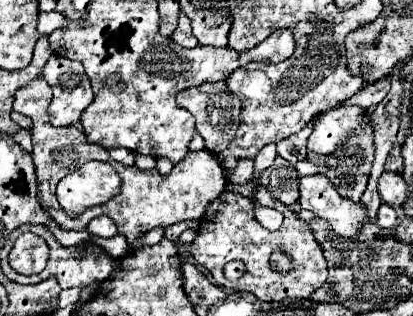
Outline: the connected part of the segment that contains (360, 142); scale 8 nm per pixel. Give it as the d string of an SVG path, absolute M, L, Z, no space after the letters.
M367 127L357 135L351 135L349 143L333 155L309 151L307 159L319 167L319 173L327 175L341 195L359 201L367 187L373 163L373 131Z

